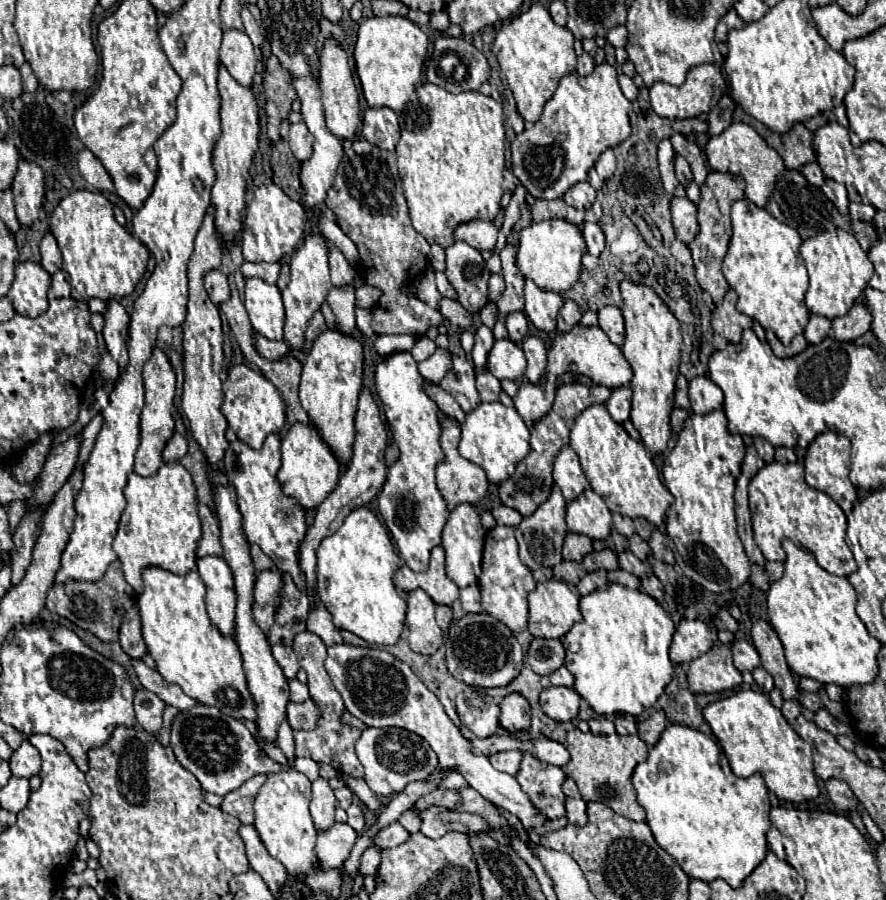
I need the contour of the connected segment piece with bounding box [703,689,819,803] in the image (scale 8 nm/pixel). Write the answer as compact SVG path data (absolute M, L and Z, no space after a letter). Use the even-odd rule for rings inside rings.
M751 689L737 691L731 697L709 703L703 709L703 717L737 777L761 773L769 791L791 803L801 803L819 795L817 779L813 773L811 745L791 729L781 709L773 707L767 695Z

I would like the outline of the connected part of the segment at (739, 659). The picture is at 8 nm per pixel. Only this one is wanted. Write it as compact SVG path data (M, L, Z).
M735 639L735 641L731 643L731 651L733 651L735 667L737 667L741 673L743 673L743 671L753 671L755 667L761 665L759 653L757 653L757 649L755 649L749 641Z

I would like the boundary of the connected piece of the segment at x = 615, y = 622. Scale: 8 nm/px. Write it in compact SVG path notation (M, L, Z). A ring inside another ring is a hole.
M609 583L605 589L597 589L579 601L583 621L575 623L571 631L563 637L567 651L565 667L575 675L575 691L593 707L599 715L641 715L645 709L653 707L659 695L665 691L673 679L673 663L669 661L669 643L675 633L675 625L667 611L643 591L633 591L621 587L619 583Z

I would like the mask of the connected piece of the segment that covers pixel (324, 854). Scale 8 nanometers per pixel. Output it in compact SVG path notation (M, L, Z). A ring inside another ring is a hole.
M335 823L329 829L317 833L315 853L325 869L341 867L343 861L349 857L351 847L355 845L357 833L347 823Z

